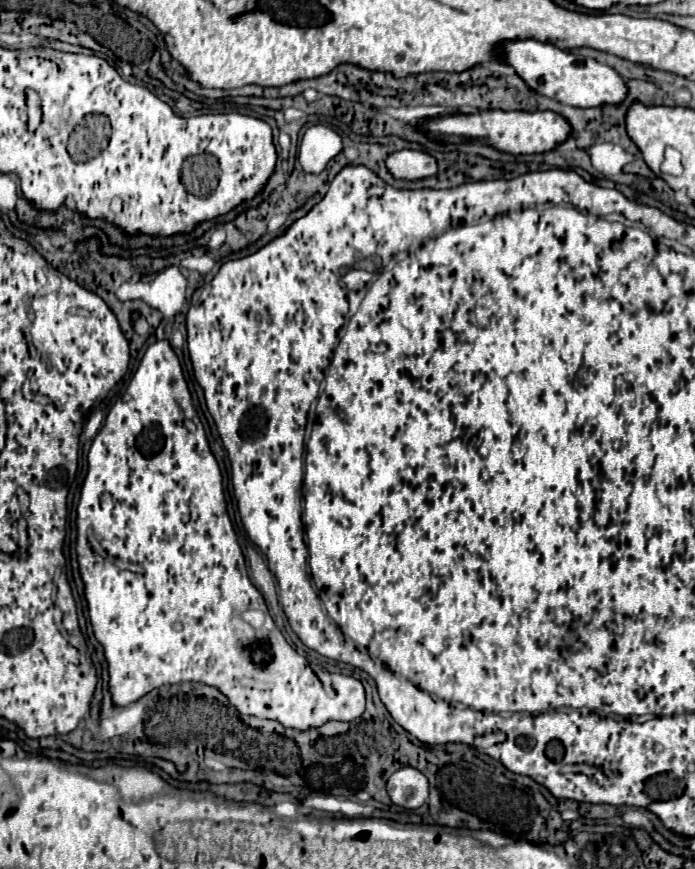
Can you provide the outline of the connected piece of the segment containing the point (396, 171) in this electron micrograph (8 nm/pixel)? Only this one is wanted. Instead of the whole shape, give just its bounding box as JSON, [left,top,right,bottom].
[386,150,438,180]

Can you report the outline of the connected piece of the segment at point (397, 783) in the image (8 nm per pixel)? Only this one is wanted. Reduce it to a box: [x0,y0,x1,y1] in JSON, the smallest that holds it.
[388,766,428,810]

